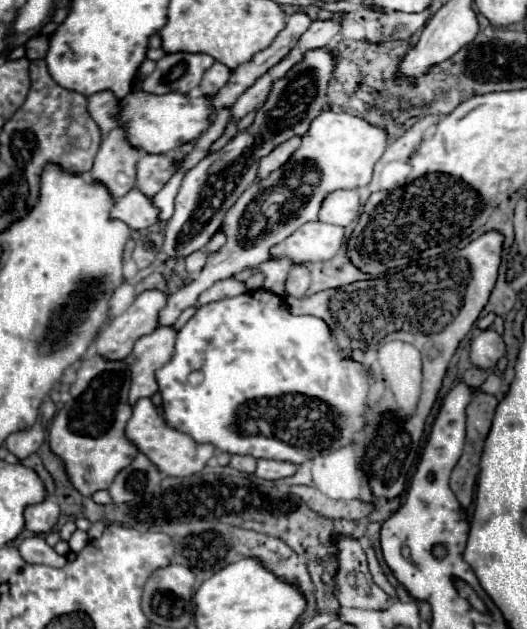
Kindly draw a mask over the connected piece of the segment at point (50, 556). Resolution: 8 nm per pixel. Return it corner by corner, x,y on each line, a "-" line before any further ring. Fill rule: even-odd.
41,534
37,536
31,536
31,538
25,538
19,546
19,552
23,556
25,562
29,564
47,564
47,566
53,566
53,568
61,568
67,558
65,556
59,556
47,542

